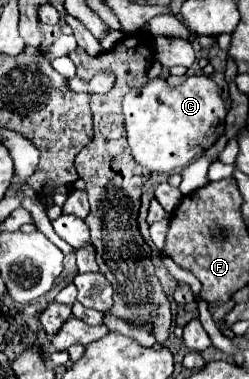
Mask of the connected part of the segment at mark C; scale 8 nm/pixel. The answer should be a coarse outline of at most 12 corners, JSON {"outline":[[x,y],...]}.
{"outline":[[209,76],[123,100],[137,164],[175,172],[225,130]]}

